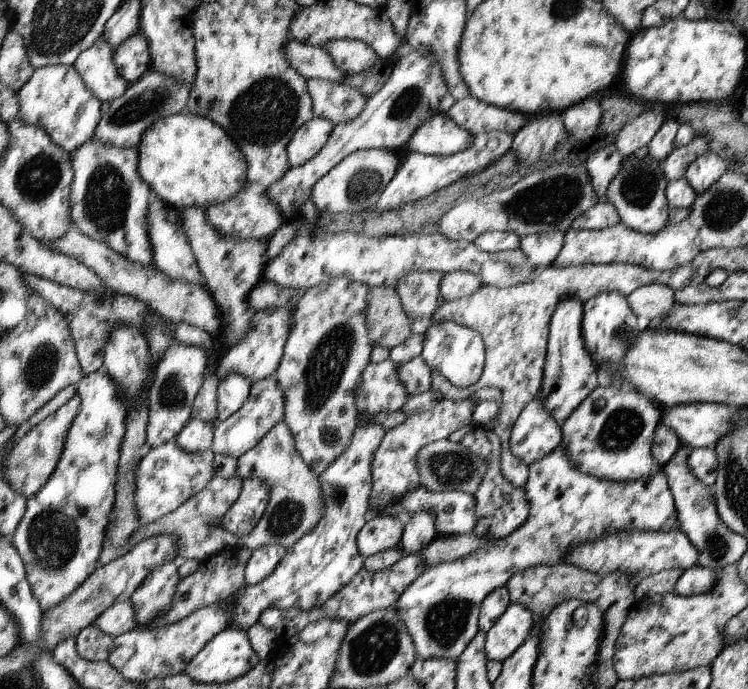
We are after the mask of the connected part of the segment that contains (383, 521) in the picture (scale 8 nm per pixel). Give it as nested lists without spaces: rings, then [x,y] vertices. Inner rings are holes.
[[[379,515],[368,519],[356,536],[357,550],[364,560],[402,544],[405,519]]]

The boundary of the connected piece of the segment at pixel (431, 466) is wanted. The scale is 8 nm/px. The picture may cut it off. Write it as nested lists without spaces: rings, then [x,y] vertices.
[[[442,439],[424,446],[418,452],[418,472],[420,472],[420,485],[430,492],[462,491],[474,496],[474,492],[480,488],[480,482],[484,480],[484,474],[488,470],[484,458],[463,448],[449,439]]]

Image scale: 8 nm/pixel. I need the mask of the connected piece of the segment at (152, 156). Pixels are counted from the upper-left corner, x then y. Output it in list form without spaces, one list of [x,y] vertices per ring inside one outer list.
[[[185,112],[159,119],[146,130],[145,137],[137,147],[140,151],[138,170],[142,180],[149,184],[151,191],[156,193],[156,198],[175,209],[195,205],[208,208],[214,204],[222,204],[231,200],[232,196],[238,194],[242,186],[248,183],[246,160],[238,146],[230,140],[224,128],[201,115]]]

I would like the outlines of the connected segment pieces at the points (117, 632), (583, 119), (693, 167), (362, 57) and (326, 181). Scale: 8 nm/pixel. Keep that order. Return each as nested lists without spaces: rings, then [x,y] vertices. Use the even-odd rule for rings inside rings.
[[[118,601],[106,609],[93,626],[114,638],[137,629],[137,624],[137,608],[134,604],[129,601]]]
[[[585,99],[570,106],[562,114],[566,133],[574,136],[576,140],[585,142],[598,130],[602,110],[596,100]]]
[[[708,149],[688,166],[685,178],[690,182],[695,194],[703,194],[728,170],[727,160]]]
[[[346,39],[326,42],[321,48],[332,56],[334,64],[342,72],[346,72],[348,77],[364,72],[364,68],[374,66],[379,60],[378,56],[374,54],[374,50],[361,41]]]
[[[358,150],[336,164],[328,174],[320,178],[311,189],[311,198],[319,213],[362,213],[370,209],[380,198],[384,188],[394,179],[399,168],[396,152],[390,150]]]

